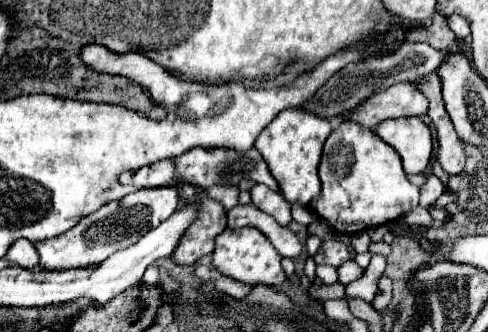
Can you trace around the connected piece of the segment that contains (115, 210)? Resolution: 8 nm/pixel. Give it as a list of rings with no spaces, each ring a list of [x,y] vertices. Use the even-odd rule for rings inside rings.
[[[164,186],[164,188],[146,188],[138,190],[134,194],[124,196],[118,202],[108,202],[100,210],[88,214],[82,218],[74,228],[68,232],[36,242],[36,250],[40,254],[40,268],[42,270],[72,270],[72,268],[92,268],[102,264],[110,254],[118,250],[126,250],[146,230],[156,228],[160,222],[170,218],[174,210],[178,208],[180,198],[174,186]]]

